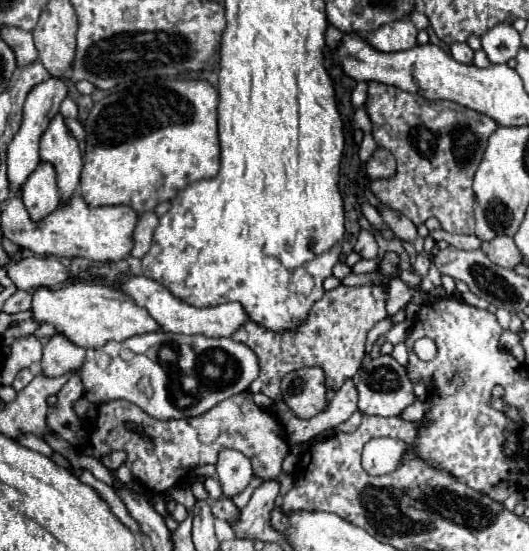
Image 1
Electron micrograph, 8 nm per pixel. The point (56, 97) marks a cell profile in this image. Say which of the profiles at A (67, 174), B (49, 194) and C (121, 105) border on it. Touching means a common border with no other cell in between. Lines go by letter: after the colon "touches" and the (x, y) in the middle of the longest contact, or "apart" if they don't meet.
A: touches (41, 136)
B: touches (30, 173)
C: apart

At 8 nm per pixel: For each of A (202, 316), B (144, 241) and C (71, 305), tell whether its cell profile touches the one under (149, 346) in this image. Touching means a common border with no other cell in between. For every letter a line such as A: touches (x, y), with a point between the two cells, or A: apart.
A: touches (195, 334)
B: apart
C: touches (127, 338)

